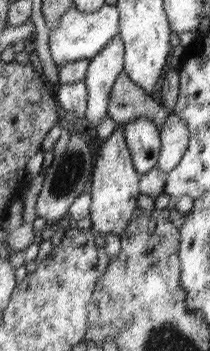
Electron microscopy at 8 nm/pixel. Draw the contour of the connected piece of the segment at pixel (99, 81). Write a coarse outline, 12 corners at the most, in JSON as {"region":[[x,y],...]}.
{"region":[[120,35],[90,59],[84,122],[108,116],[112,85],[124,70]]}

